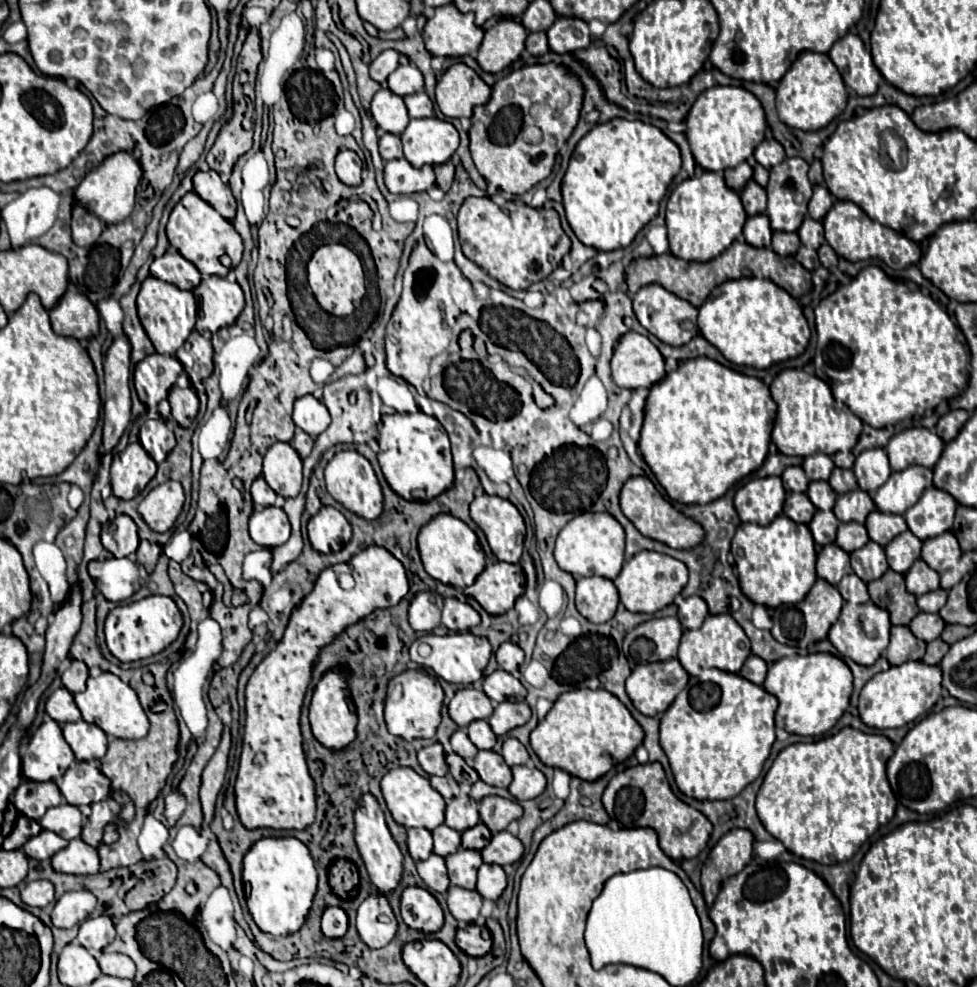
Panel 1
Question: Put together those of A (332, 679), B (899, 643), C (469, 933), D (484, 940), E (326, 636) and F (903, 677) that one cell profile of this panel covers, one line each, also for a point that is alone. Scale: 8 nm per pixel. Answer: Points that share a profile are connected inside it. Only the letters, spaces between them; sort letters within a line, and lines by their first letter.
A
B
C D
E
F

